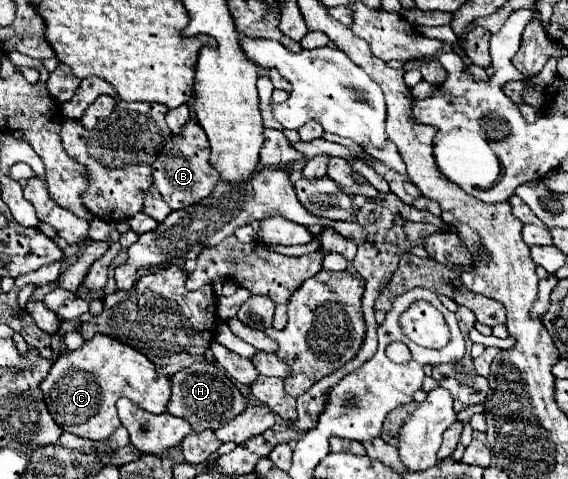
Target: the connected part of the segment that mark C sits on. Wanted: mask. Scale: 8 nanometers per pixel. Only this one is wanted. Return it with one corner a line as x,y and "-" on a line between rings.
95,335
81,349
61,353
49,375
41,381
41,389
55,423
83,439
107,439
115,433
121,425
115,403
121,397
131,399
149,413
165,413
171,399
171,381
159,377
145,355
107,335

